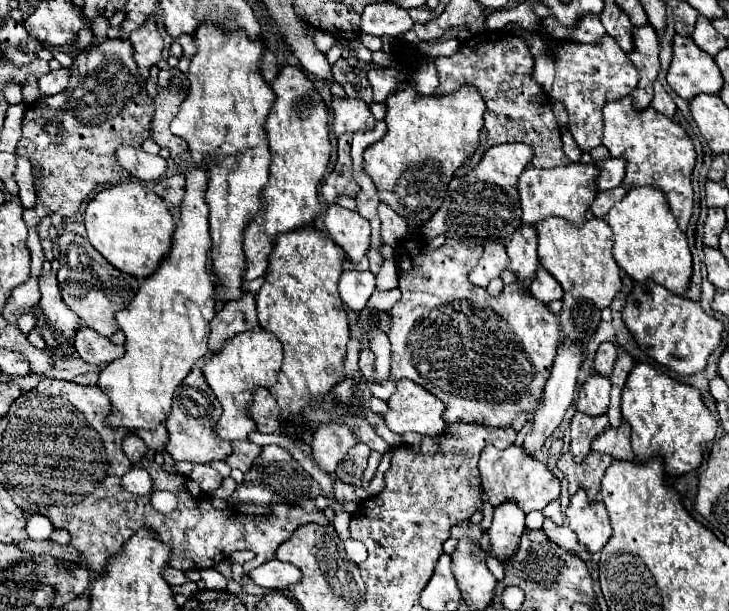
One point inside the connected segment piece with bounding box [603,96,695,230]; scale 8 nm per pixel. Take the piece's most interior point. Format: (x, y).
(657, 152)

